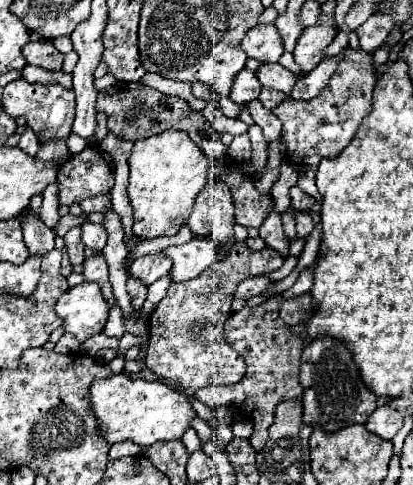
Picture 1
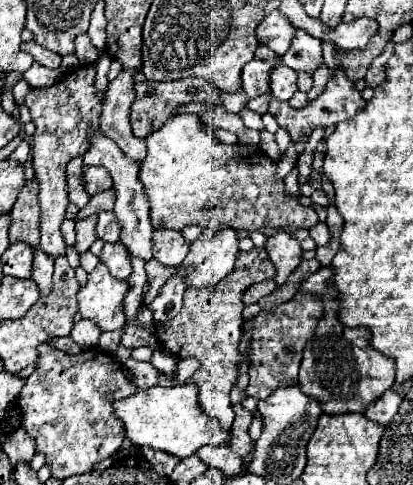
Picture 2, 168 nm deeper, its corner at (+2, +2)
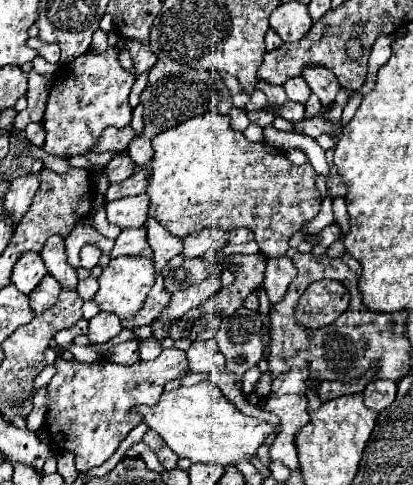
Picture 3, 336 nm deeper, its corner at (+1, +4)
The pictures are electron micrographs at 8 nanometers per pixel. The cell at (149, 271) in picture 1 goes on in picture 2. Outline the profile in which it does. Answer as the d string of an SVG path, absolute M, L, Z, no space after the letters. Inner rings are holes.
M158 229L154 235L154 257L162 265L178 267L190 251L190 241L184 239L182 231Z

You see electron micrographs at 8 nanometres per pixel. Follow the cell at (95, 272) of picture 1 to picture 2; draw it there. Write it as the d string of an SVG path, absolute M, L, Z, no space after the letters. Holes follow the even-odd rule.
M106 243L100 261L106 263L110 273L118 279L128 279L132 273L132 261L128 257L124 243Z

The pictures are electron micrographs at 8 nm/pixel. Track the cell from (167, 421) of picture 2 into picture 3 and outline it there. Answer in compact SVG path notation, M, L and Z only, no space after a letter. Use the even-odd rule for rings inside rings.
M209 379L191 387L179 387L165 391L157 405L137 405L129 413L139 413L143 423L163 437L165 445L179 457L187 457L193 463L213 461L217 465L235 465L241 459L251 459L257 447L273 431L271 423L243 415Z

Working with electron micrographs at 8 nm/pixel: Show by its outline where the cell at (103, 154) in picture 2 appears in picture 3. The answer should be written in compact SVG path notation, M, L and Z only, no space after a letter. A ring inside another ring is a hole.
M151 215L147 217L143 229L145 229L145 237L147 237L149 247L153 249L155 271L161 273L161 269L167 265L167 261L173 259L181 251L181 239L171 235L165 227L161 227L157 223L157 219Z

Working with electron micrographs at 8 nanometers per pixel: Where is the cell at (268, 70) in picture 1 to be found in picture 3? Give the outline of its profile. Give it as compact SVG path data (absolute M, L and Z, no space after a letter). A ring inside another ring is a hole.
M291 77L289 81L283 83L283 89L291 101L301 101L303 105L307 103L309 93L311 93L311 89L309 89L309 85L305 85L303 77Z

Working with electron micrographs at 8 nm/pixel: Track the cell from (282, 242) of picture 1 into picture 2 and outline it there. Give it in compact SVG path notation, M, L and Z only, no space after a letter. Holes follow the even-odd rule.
M278 231L274 237L268 237L266 253L272 265L276 267L276 277L274 277L276 285L284 285L302 261L300 243L286 231Z

